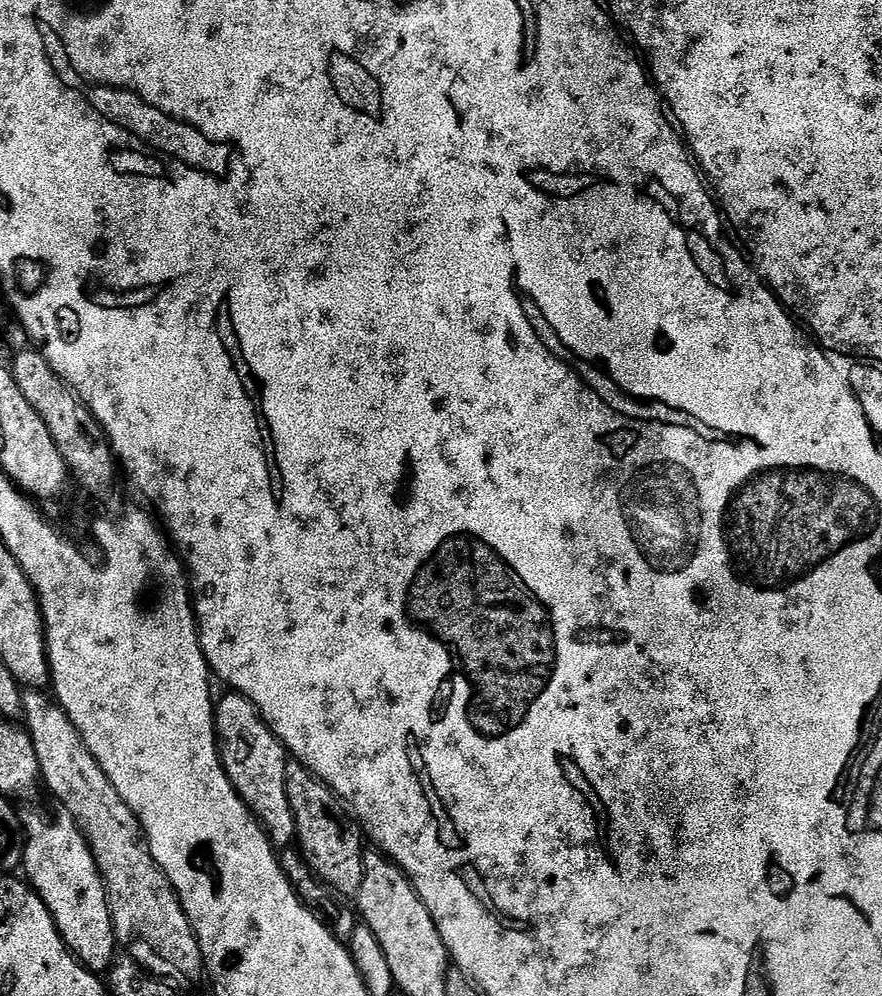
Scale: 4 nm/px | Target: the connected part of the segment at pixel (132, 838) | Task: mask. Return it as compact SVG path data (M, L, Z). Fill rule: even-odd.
M44 690L24 692L22 714L24 718L28 718L26 727L34 742L34 751L38 754L43 787L49 788L68 807L65 808L67 815L74 817L76 825L88 839L88 845L98 862L100 873L104 875L117 941L145 940L170 967L177 968L182 975L189 976L192 980L198 979L200 975L203 977L206 972L204 955L200 949L196 931L193 930L188 916L184 913L184 907L180 904L179 896L176 895L166 874L156 865L156 859L152 857L148 841L144 839L144 832L140 828L138 818L132 813L130 806L122 802L118 790L114 790L110 778L106 778L102 766L98 766L94 754L90 754L90 750L85 746L84 739L81 738L74 722L65 714L59 703Z

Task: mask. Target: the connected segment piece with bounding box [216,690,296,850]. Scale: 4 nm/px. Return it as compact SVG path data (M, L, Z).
M225 691L225 696L219 697L216 704L216 738L220 746L220 761L224 763L226 774L234 786L234 790L246 802L246 806L256 815L261 826L268 831L277 849L283 850L296 840L296 823L294 810L290 810L290 798L286 792L286 770L290 757L284 743L270 730L270 726L262 718L260 711L250 702L250 698L241 692Z

